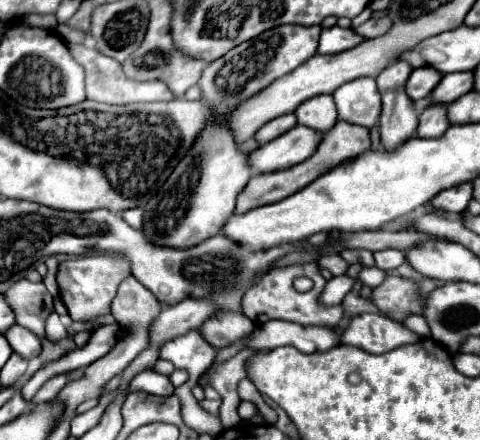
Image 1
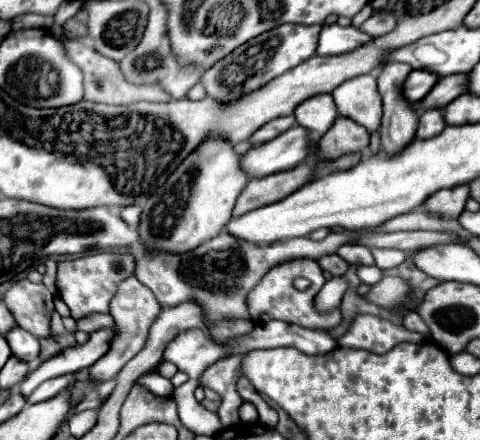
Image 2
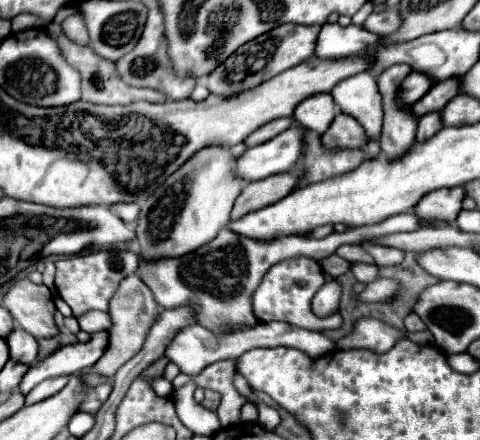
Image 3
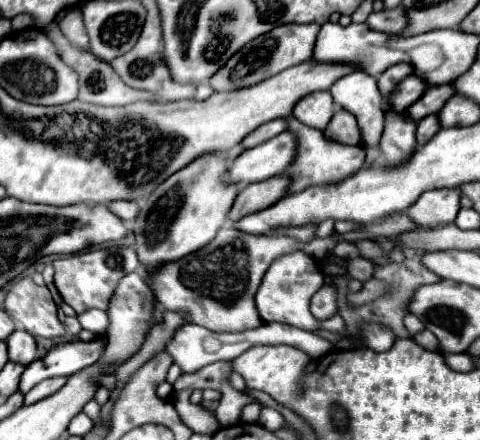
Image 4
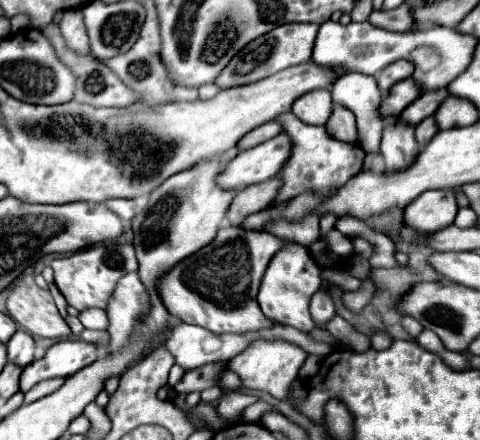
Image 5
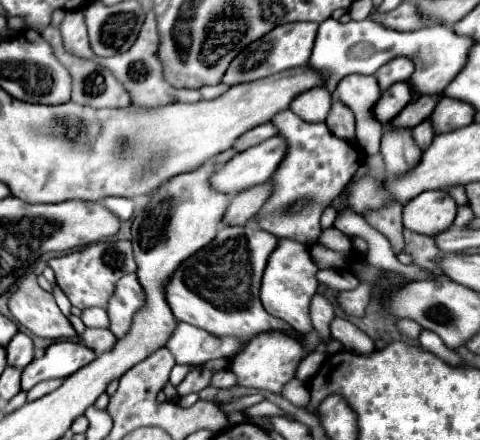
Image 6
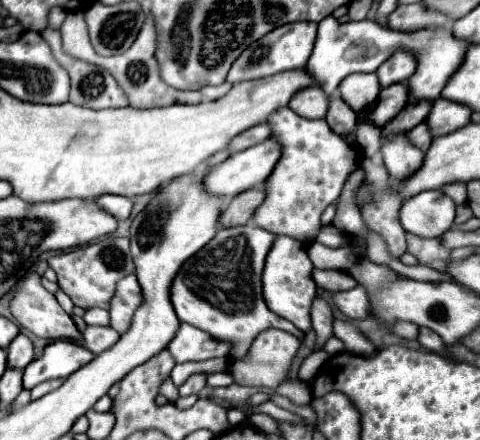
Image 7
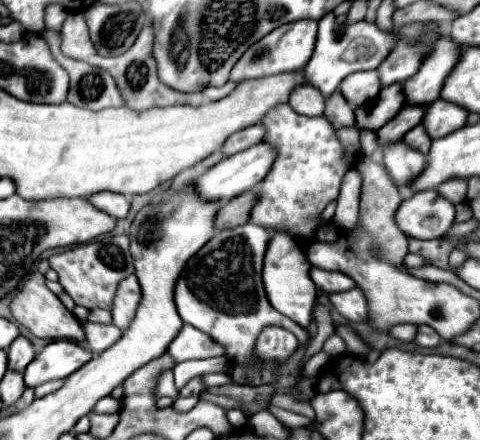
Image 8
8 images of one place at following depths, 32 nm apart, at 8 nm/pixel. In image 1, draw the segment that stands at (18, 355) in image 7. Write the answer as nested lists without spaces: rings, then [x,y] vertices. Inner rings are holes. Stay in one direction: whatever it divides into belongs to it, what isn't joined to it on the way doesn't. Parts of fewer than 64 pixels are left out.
[[[14,324],[6,334],[8,344],[12,346],[12,350],[20,356],[24,356],[26,360],[36,358],[40,354],[40,338],[32,336],[32,332],[28,332],[26,328],[20,328],[18,324]]]

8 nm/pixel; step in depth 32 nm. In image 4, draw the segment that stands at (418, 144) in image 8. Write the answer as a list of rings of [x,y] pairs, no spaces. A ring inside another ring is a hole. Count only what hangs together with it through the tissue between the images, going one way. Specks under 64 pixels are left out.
[[[436,114],[426,116],[424,120],[420,120],[420,122],[418,122],[418,130],[416,130],[416,140],[418,140],[418,144],[424,146],[438,130],[440,130],[440,124],[438,124]]]

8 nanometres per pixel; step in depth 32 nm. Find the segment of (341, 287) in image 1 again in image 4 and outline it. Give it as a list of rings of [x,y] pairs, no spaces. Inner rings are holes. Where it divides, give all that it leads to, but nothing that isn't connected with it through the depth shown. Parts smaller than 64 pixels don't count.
[[[326,284],[322,286],[310,302],[310,312],[316,320],[328,320],[336,314],[336,288]]]

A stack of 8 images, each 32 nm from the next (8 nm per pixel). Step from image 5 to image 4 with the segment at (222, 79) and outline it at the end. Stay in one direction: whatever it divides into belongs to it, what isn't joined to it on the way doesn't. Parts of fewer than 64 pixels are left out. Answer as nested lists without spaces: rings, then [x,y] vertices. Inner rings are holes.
[[[282,24],[282,26],[274,28],[272,32],[258,36],[256,40],[248,42],[244,48],[240,48],[240,52],[236,52],[228,60],[228,64],[210,80],[210,86],[218,92],[252,86],[268,76],[274,76],[274,74],[290,68],[290,66],[310,60],[318,30],[320,30],[318,24]]]

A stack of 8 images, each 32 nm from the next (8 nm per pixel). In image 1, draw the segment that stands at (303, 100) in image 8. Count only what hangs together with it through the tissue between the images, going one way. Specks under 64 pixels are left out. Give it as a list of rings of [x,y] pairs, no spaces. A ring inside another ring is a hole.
[[[328,94],[314,96],[314,98],[306,100],[306,102],[302,102],[296,108],[294,114],[296,114],[296,118],[298,118],[298,122],[302,126],[308,126],[308,128],[316,130],[318,134],[328,132],[336,124],[336,120],[338,120],[334,100]]]

